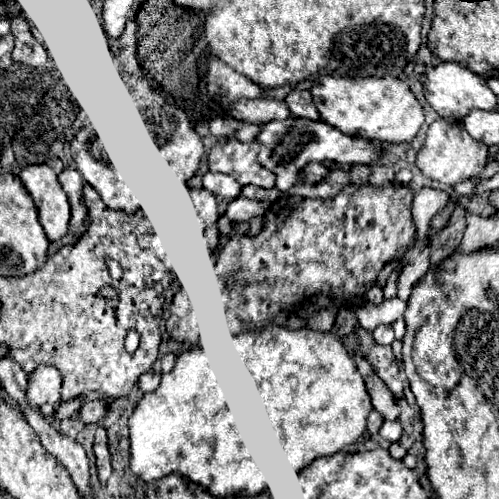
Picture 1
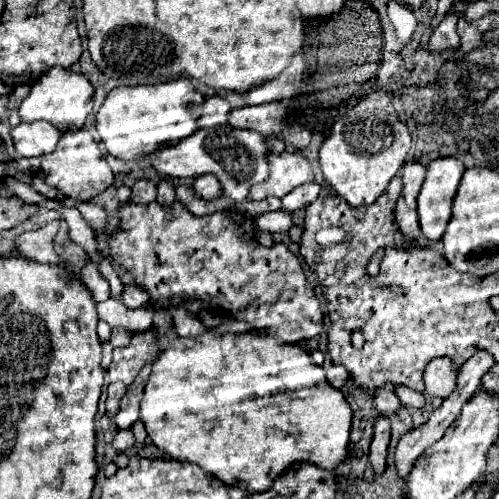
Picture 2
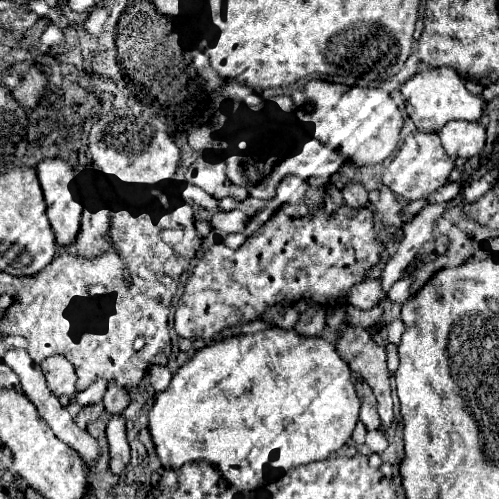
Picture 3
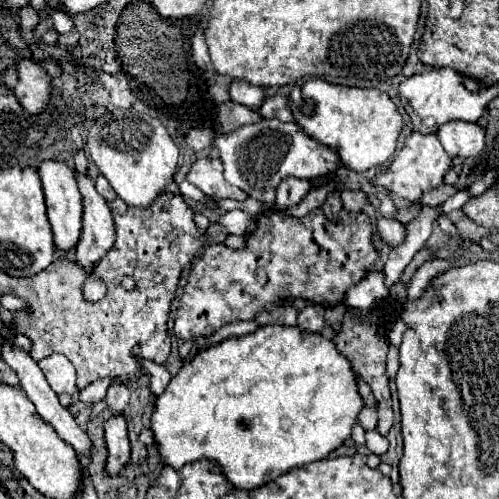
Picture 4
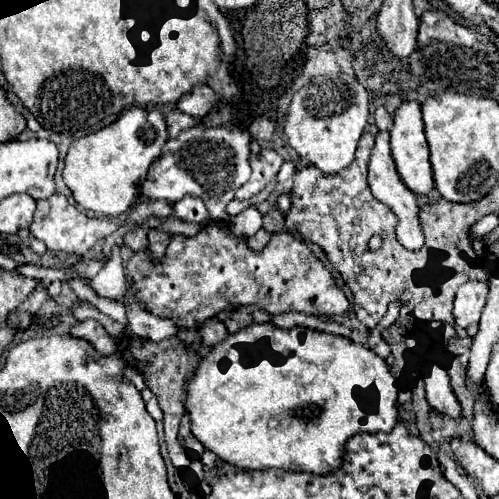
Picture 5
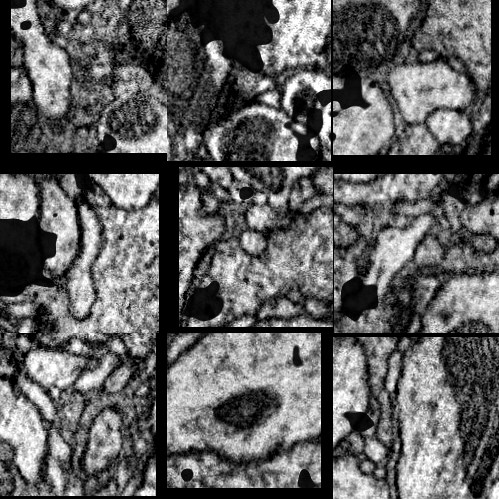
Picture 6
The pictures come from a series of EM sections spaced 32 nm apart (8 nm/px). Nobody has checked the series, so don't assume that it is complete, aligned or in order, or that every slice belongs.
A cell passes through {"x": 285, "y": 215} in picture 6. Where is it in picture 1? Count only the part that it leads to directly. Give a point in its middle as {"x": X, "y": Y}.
{"x": 240, "y": 210}

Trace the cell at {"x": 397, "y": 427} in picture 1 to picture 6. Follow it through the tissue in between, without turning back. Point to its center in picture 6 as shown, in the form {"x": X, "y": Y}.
{"x": 375, "y": 450}

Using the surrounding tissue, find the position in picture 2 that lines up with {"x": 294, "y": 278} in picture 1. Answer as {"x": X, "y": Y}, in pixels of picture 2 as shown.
{"x": 222, "y": 287}

